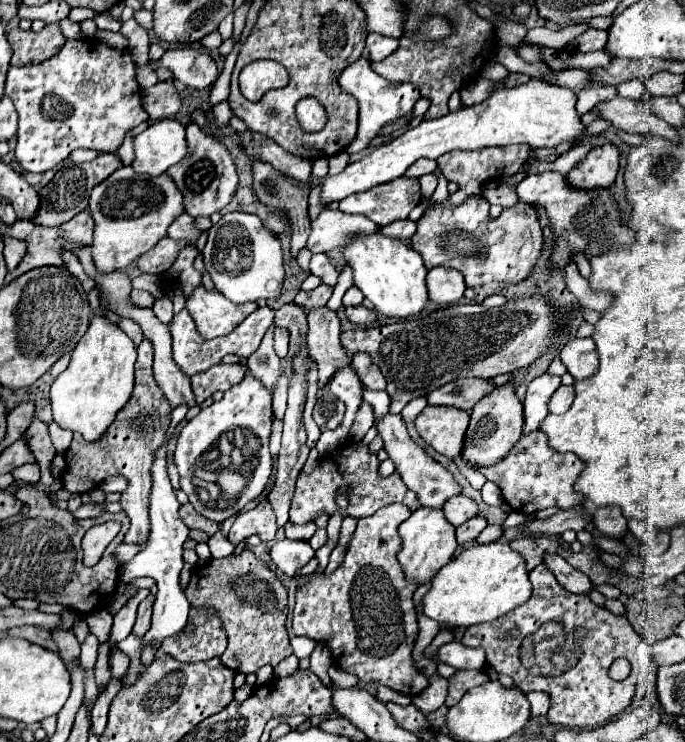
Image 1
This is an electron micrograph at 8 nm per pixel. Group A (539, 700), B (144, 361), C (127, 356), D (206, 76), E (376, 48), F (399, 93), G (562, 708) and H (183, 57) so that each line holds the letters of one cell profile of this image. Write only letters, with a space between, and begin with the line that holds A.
A
B
C
D H
E
F
G

